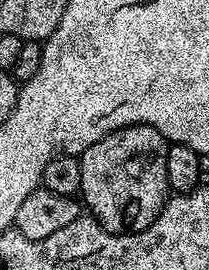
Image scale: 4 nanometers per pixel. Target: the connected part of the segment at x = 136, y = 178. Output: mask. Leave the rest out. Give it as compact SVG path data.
M129 124L113 134L107 134L98 144L90 144L86 152L79 155L82 168L82 188L79 197L87 213L96 218L106 229L115 234L130 234L133 230L144 230L162 212L170 197L166 180L166 152L169 143L153 126Z

